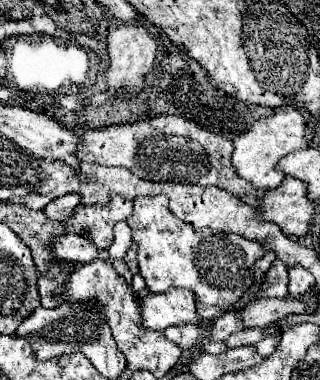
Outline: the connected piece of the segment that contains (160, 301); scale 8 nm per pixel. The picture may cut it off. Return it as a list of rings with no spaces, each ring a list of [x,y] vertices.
[[[172,288],[164,294],[142,298],[142,324],[152,330],[166,330],[176,324],[202,324],[202,318],[196,314],[194,294]]]

